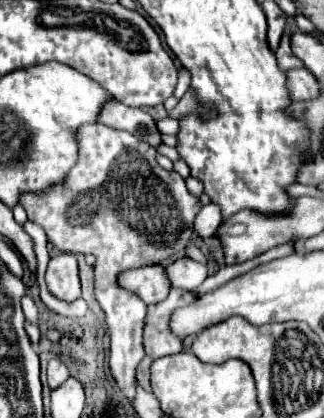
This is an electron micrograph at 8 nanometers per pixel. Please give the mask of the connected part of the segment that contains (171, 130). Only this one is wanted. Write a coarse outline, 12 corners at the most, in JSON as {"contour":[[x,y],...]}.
{"contour":[[158,119],[156,127],[160,133],[176,135],[178,119]]}

